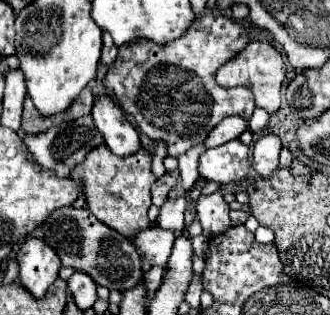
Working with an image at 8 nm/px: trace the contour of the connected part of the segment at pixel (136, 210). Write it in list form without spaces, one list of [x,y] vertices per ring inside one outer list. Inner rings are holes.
[[[101,145],[89,153],[87,161],[73,169],[73,179],[83,185],[87,209],[123,237],[133,239],[139,231],[151,225],[147,217],[151,207],[149,191],[157,177],[151,171],[151,153],[147,149],[141,149],[141,153],[129,157],[117,157],[107,145]]]

